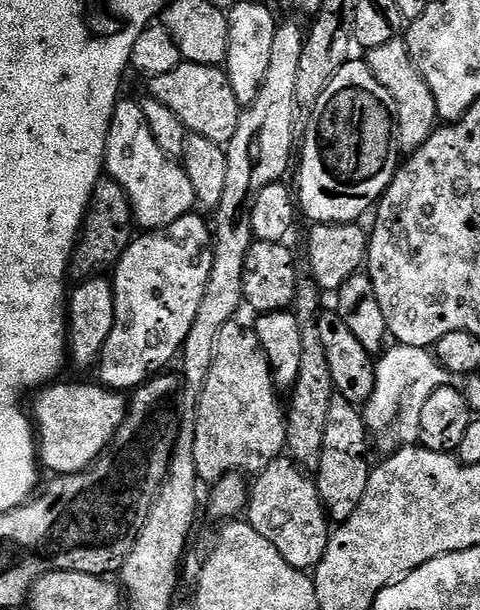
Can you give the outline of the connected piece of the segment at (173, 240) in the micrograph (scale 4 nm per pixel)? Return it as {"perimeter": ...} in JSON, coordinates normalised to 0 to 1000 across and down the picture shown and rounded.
{"perimeter":[[[413,348],[390,349],[377,359],[352,366],[342,375],[319,375],[300,380],[298,389],[283,387],[265,410],[248,420],[235,443],[240,470],[240,521],[235,543],[206,584],[204,630],[221,631],[242,641],[279,641],[306,630],[317,618],[342,610],[356,590],[375,584],[394,536],[410,523],[410,508],[419,505],[419,489],[427,470],[435,470],[435,444],[444,444],[448,410],[444,407],[444,375]]]}

